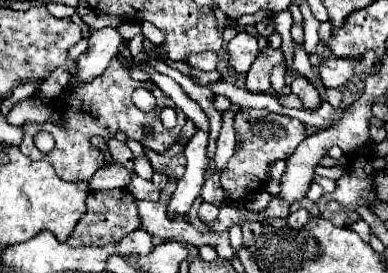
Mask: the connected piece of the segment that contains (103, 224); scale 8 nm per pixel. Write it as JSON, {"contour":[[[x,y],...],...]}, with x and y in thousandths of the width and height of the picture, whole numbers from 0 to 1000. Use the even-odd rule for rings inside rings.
{"contour":[[[250,696],[224,718],[224,777],[209,813],[183,850],[173,894],[198,901],[271,901],[286,886],[307,886],[307,872],[332,850],[363,835],[363,799],[353,777],[348,718],[332,696]]]}

